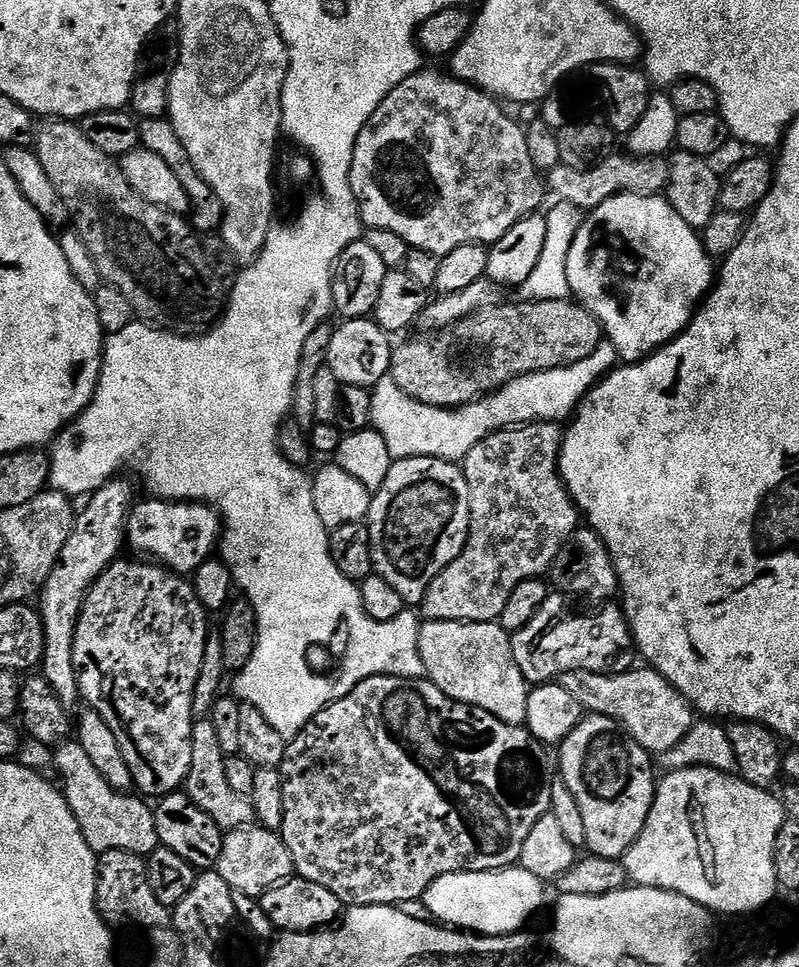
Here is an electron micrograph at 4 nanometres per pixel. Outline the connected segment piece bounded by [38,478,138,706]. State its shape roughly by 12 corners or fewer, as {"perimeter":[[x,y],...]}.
{"perimeter":[[124,478],[83,501],[38,593],[39,671],[81,703],[74,638],[92,583],[125,551]]}

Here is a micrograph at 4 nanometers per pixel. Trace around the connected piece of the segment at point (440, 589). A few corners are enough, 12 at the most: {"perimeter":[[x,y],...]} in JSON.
{"perimeter":[[492,432],[464,457],[464,552],[424,620],[499,621],[582,524],[564,432]]}

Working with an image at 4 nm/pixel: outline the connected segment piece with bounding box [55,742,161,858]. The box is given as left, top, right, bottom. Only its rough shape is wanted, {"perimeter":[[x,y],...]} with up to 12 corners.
{"perimeter":[[80,744],[55,749],[92,852],[146,858],[161,847],[155,811],[114,790]]}

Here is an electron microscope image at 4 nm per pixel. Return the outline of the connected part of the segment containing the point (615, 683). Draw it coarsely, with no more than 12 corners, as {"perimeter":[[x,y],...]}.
{"perimeter":[[571,672],[558,683],[585,713],[618,722],[649,754],[692,728],[662,674]]}

